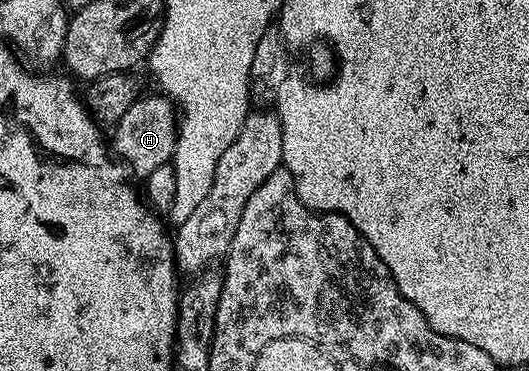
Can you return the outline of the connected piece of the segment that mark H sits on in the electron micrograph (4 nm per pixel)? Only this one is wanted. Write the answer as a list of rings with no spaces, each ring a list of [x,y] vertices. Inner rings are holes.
[[[143,95],[134,100],[132,106],[128,106],[128,110],[124,110],[124,114],[112,128],[112,132],[114,132],[113,155],[123,165],[130,164],[131,170],[139,178],[150,176],[152,170],[156,170],[156,166],[171,163],[174,159],[174,147],[178,141],[179,117],[176,115],[176,105],[169,96],[157,95]]]

